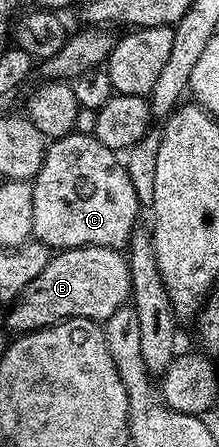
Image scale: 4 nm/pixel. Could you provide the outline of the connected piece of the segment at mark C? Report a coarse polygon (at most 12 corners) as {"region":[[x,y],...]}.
{"region":[[77,133],[32,181],[33,238],[125,248],[138,191],[119,152]]}

